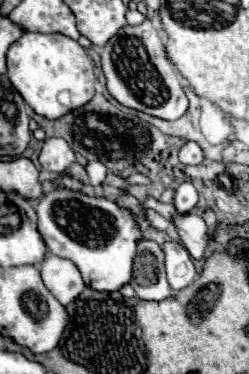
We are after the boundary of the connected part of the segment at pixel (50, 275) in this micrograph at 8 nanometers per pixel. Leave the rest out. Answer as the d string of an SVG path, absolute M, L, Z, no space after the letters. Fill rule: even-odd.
M48 255L38 269L40 269L40 275L42 275L42 281L44 281L46 289L62 305L72 303L86 287L82 277L80 277L80 271L68 259Z

